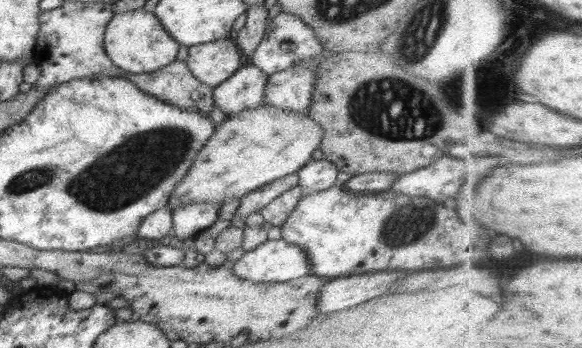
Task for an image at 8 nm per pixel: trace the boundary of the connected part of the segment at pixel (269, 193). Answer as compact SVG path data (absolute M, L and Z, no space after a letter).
M297 173L289 174L289 176L283 176L283 178L273 180L273 182L269 182L269 184L264 184L261 188L247 193L240 198L240 204L235 215L245 220L247 215L259 213L260 210L265 205L270 204L274 198L281 196L283 192L287 192L289 188L293 188L297 185Z

